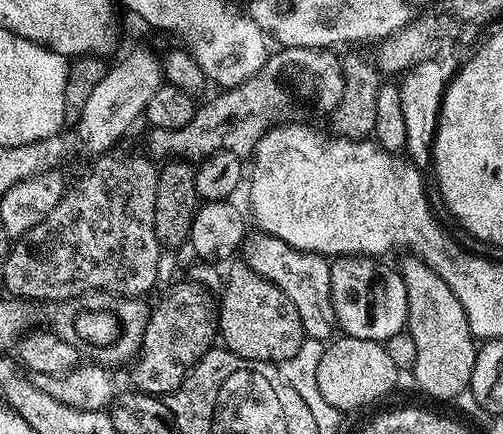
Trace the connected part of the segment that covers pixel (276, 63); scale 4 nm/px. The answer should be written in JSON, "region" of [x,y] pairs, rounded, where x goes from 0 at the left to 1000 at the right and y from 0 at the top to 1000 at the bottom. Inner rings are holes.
{"region":[[[551,111],[503,177],[463,205],[431,212],[431,224],[408,242],[404,235],[386,274],[366,293],[346,300],[304,295],[292,350],[304,364],[326,359],[326,366],[364,366],[376,376],[396,376],[429,350],[461,350],[479,366],[499,364],[525,309],[571,272],[565,267],[581,242],[581,214],[590,214],[604,233],[670,237],[680,228],[688,159],[664,122],[658,111]]]}

